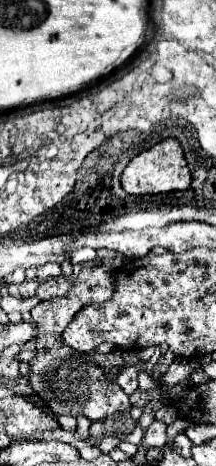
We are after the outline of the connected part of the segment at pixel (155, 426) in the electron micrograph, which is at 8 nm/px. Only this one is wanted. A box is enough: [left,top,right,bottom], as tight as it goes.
[143,421,167,447]

